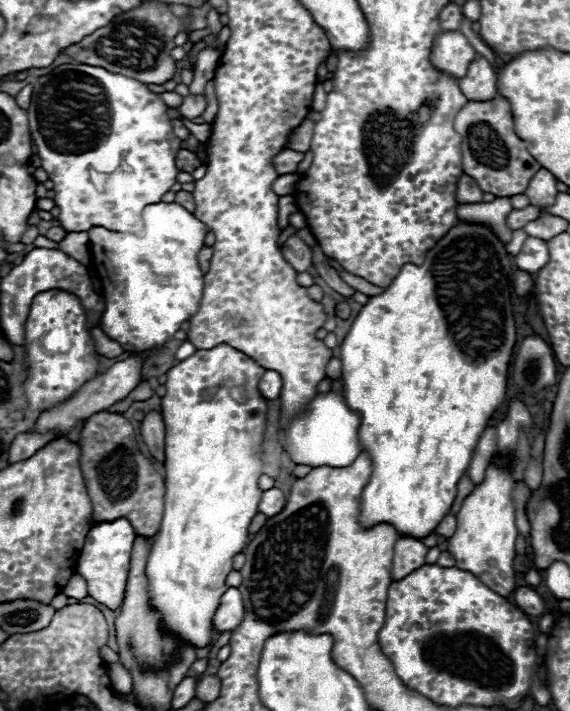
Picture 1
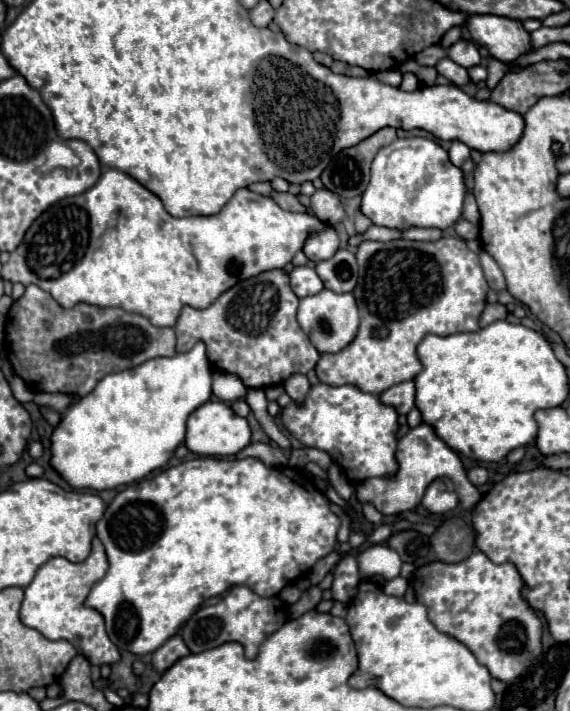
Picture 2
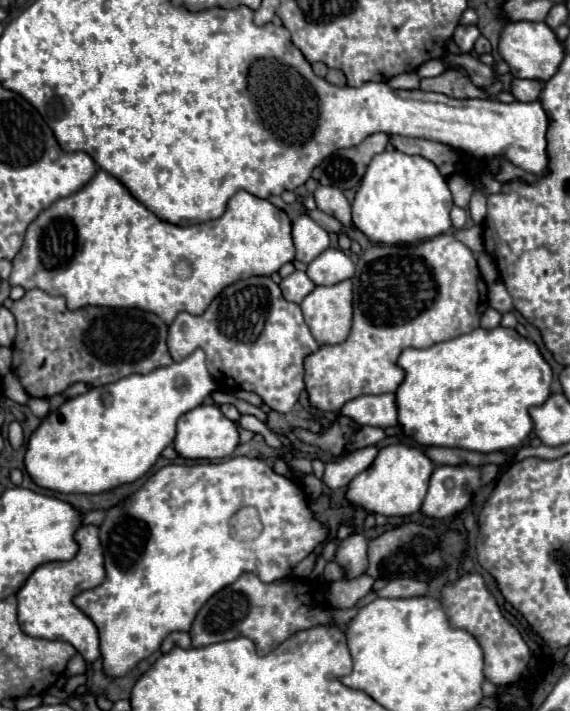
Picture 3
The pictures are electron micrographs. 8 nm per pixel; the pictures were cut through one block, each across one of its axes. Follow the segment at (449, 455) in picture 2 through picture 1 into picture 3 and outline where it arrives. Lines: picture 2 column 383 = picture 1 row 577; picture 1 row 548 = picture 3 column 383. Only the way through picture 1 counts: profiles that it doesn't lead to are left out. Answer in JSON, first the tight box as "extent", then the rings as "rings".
{"extent":[346,444,434,516],"rings":[[[390,444],[380,450],[378,458],[372,462],[370,468],[352,478],[346,496],[350,502],[362,506],[368,512],[384,516],[410,516],[420,510],[432,470],[434,464],[420,446]]]}

